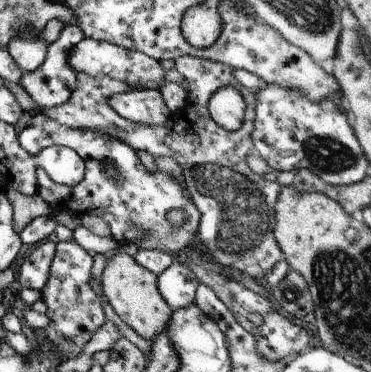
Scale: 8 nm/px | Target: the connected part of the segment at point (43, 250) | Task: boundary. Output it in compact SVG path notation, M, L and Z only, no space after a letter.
M45 240L24 259L17 272L17 282L23 289L39 291L47 282L48 268L54 255L55 245Z

